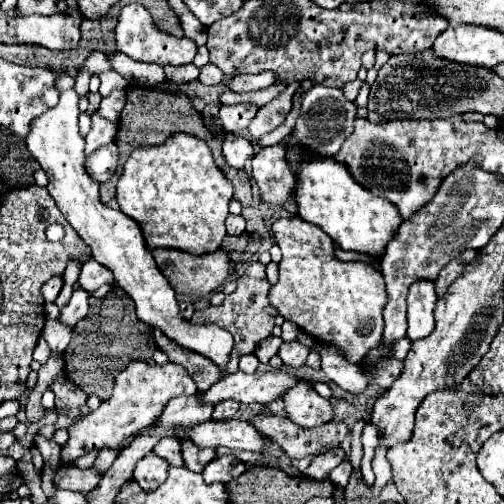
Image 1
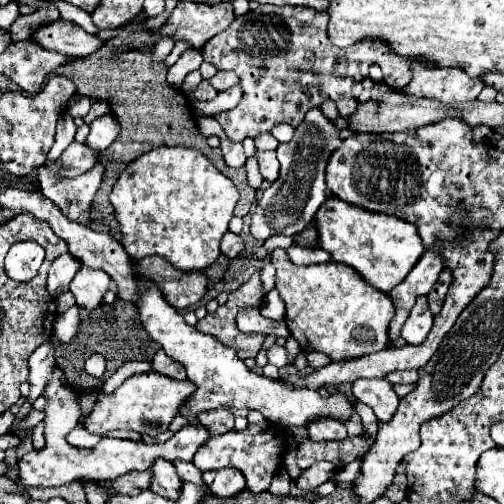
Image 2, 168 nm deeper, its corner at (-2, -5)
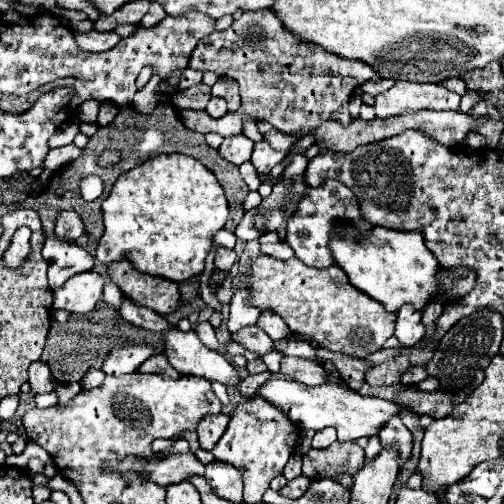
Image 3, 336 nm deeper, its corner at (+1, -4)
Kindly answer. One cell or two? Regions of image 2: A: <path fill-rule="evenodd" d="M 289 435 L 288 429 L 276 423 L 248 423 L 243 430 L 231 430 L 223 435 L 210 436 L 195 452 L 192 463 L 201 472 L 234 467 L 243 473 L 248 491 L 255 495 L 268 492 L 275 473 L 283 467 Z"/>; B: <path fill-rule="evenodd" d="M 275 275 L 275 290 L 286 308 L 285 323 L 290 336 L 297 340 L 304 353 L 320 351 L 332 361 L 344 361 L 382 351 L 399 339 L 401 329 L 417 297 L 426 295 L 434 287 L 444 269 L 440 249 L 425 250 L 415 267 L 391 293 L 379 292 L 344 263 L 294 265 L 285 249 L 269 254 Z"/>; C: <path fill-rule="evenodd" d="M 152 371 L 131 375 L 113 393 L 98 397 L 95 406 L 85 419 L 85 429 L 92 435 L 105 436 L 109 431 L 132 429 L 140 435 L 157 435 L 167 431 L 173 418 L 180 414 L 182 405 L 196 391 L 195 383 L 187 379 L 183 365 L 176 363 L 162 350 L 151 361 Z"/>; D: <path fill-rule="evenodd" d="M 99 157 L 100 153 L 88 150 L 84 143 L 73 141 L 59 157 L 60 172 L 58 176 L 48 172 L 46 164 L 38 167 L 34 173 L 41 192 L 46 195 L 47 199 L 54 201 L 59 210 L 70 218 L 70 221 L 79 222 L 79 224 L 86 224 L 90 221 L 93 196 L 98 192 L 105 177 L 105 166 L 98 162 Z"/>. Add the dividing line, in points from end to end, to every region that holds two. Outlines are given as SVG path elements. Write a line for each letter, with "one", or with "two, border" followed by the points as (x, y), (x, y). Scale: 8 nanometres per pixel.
A: one
B: two, border (388, 293), (394, 306), (394, 317), (389, 323), (387, 333), (393, 342)
C: two, border (152, 370), (179, 380), (186, 379)
D: two, border (97, 161), (90, 169), (77, 176), (58, 176)

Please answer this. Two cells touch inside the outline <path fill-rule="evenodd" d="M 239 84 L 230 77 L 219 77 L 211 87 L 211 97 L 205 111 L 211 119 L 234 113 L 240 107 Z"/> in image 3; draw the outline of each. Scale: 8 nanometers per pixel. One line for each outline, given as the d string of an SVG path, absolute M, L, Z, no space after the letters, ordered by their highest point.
M219 77L211 87L211 96L224 98L227 103L228 113L234 113L240 107L241 96L239 84L230 77Z
M211 96L205 111L211 119L220 118L228 113L227 103L224 98L219 98L218 96Z

